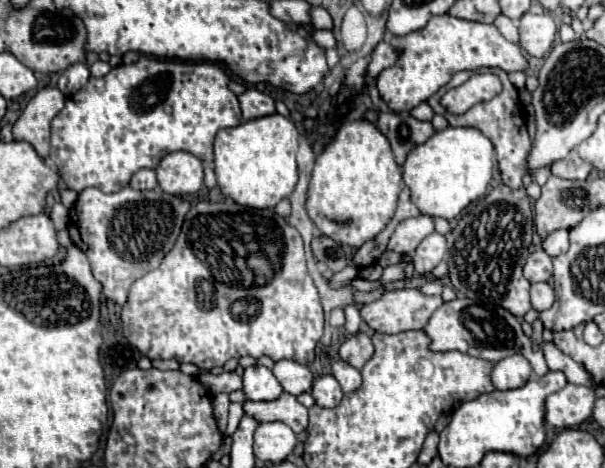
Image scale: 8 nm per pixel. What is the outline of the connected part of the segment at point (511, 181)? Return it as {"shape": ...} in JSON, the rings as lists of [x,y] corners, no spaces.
{"shape":[[[490,69],[494,75],[500,77],[502,81],[502,93],[496,95],[494,99],[486,101],[486,103],[478,103],[474,107],[470,107],[466,113],[462,115],[452,115],[448,113],[442,105],[440,105],[440,97],[450,89],[454,87],[452,83],[444,85],[442,89],[438,89],[430,99],[430,107],[434,109],[434,113],[440,113],[448,119],[448,123],[452,127],[474,127],[478,131],[482,131],[494,145],[494,151],[496,151],[496,159],[498,159],[498,169],[500,169],[500,177],[502,177],[502,183],[508,185],[510,189],[522,189],[524,183],[522,183],[522,175],[526,171],[526,159],[528,159],[528,153],[530,153],[530,137],[528,137],[528,131],[526,131],[526,115],[524,115],[524,109],[520,113],[520,107],[518,107],[518,93],[516,93],[516,87],[508,81],[508,75],[502,71],[502,69]]]}

